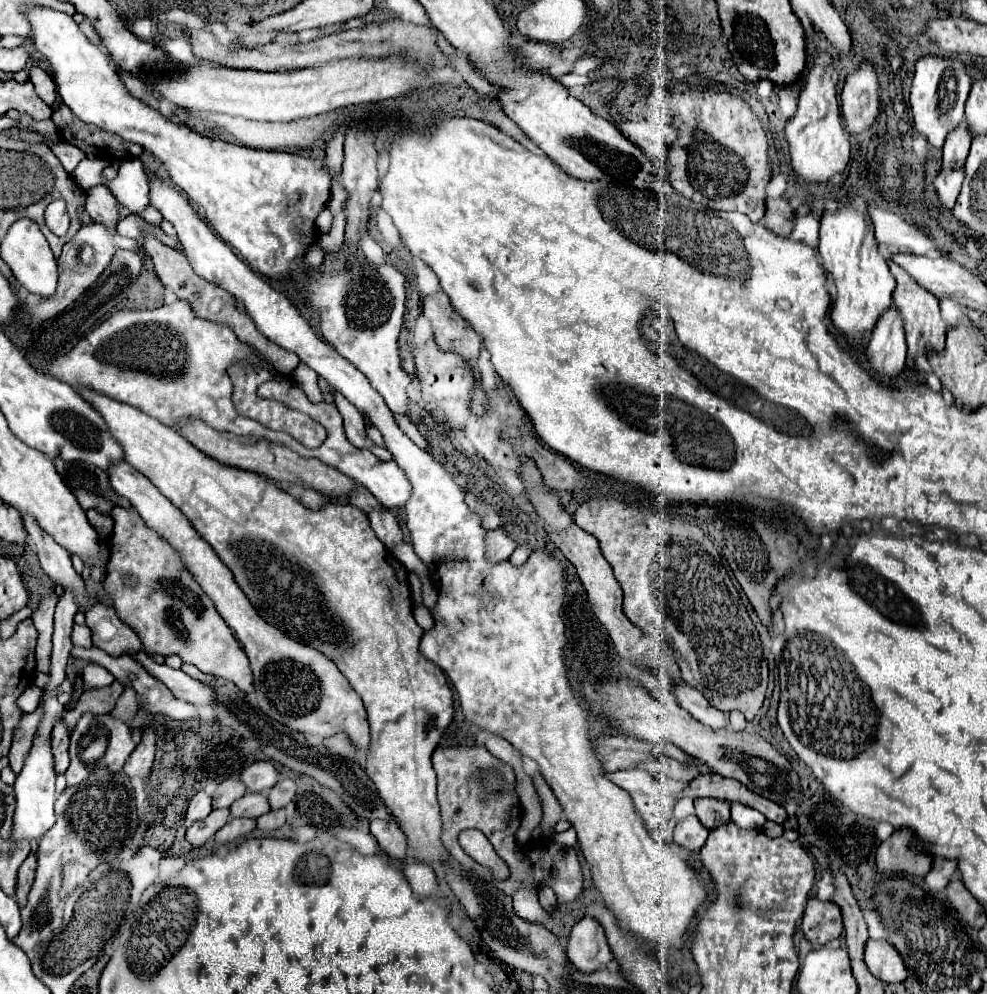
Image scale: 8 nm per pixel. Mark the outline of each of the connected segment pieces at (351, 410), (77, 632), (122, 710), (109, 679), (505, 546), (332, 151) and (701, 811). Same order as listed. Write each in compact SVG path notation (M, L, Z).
M335 393L335 407L339 409L341 417L343 417L343 427L345 427L345 435L347 439L359 447L359 449L369 449L375 457L379 457L381 461L391 461L391 453L387 449L377 447L375 443L371 443L371 439L365 433L365 417L357 411L357 407L347 401L341 393Z
M75 625L73 633L71 633L71 641L73 645L79 647L91 647L91 631L87 625Z
M129 685L124 687L124 691L119 697L115 708L110 713L114 718L127 721L130 717L136 715L139 710L136 693Z
M89 663L83 669L83 685L81 685L81 691L103 689L103 687L109 687L113 681L115 681L113 675L105 667L95 665L95 663Z
M495 529L487 533L487 553L491 555L491 559L509 559L515 547L517 543L509 537L507 531Z
M341 125L334 134L332 142L329 142L326 148L325 161L327 167L335 173L340 173L344 160L344 140L345 140L346 126Z
M711 797L695 799L695 815L707 829L719 827L729 821L729 803Z

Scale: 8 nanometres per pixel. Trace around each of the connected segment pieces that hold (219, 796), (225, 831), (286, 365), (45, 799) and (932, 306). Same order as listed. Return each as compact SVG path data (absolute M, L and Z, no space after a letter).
M227 779L219 785L219 789L213 795L213 807L231 807L233 801L237 801L241 795L247 793L247 787L239 779Z
M249 817L231 819L225 827L221 827L221 829L215 833L215 841L217 841L217 843L233 841L233 839L237 839L237 837L241 837L241 835L251 833L255 827L257 827L257 821L255 821L255 819L249 819Z
M145 233L145 237L143 237L143 249L145 249L145 253L151 257L151 261L153 261L153 265L155 265L155 273L157 273L157 277L161 279L161 283L163 283L165 287L169 287L179 299L185 299L185 301L191 305L191 309L193 309L199 317L209 319L209 321L213 321L213 323L223 323L223 325L231 327L233 333L235 333L243 343L247 343L247 345L255 347L257 351L261 351L261 353L269 359L269 362L275 367L276 371L283 373L283 375L291 375L291 373L293 373L293 369L295 369L297 363L299 363L299 357L297 357L295 353L291 353L291 351L287 351L283 349L283 347L269 341L265 335L261 335L261 333L257 331L257 327L251 323L249 315L237 307L237 301L235 301L235 297L233 297L229 291L225 291L225 289L221 289L219 285L215 285L215 283L205 281L203 277L199 277L199 275L193 271L189 259L187 259L183 253L179 253L179 251L167 247L167 245L163 245L163 243L161 243L155 235L151 235L151 233Z
M35 735L33 745L27 753L25 765L21 769L21 773L17 775L15 781L15 799L17 799L17 807L15 807L15 819L13 819L13 841L19 839L41 839L49 827L55 823L55 761L53 761L53 749L51 749L51 741L45 739L43 735Z
M887 257L887 263L889 263L891 273L897 279L893 301L899 307L899 313L903 315L903 321L905 321L905 335L907 335L907 347L909 347L907 365L913 367L913 359L917 355L925 355L927 349L937 349L937 351L943 349L943 343L945 343L945 321L941 317L939 299L931 291L921 287L907 271L903 271L899 265L895 265L893 259Z

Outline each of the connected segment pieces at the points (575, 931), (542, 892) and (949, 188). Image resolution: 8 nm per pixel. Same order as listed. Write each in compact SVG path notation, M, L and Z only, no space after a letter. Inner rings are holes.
M583 917L571 929L569 945L567 945L567 959L581 973L599 971L613 959L611 949L605 939L605 931L595 919Z
M544 886L539 889L539 903L543 905L545 911L553 911L553 907L557 905L557 897L551 887Z
M963 167L961 169L945 169L935 177L933 185L935 185L937 195L939 195L945 209L951 209L955 205L955 199L961 191L963 179L965 179L965 169Z

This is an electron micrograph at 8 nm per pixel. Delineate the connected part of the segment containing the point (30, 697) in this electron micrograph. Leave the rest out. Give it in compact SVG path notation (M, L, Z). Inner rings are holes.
M31 685L31 687L27 687L25 691L23 691L23 695L19 697L19 705L21 705L21 711L23 713L29 713L29 711L35 711L37 709L37 705L39 705L39 697L41 697L41 689L39 687L35 687L35 685Z

